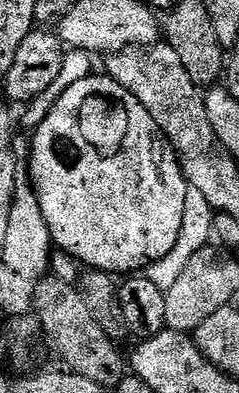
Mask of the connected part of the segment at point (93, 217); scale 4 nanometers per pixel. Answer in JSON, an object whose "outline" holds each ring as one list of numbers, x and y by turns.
{"outline":[[108,75,102,77,82,77,74,81,58,97,58,102,50,109,50,114,38,125,34,133,34,142,30,145,30,174,35,194,39,199,40,210,43,211,44,220,48,225,48,231,53,244,59,250,72,255,83,266,94,271,101,271,111,275,130,275,135,271,145,270,158,262,176,247,176,241,180,239,180,229,184,223,184,199,186,198,186,177,174,153,174,148,168,144,166,137,156,127,152,115,144,111,141,103,120,83,116,83]]}

